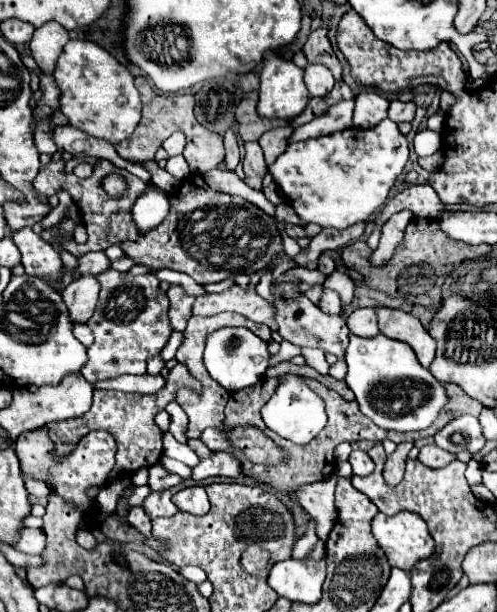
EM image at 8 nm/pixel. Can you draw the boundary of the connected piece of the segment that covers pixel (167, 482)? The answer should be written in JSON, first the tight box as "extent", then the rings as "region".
{"extent":[149,469,179,489],"region":[[[149,469],[149,487],[151,489],[171,489],[173,485],[179,483],[179,475],[167,471],[167,469]]]}

